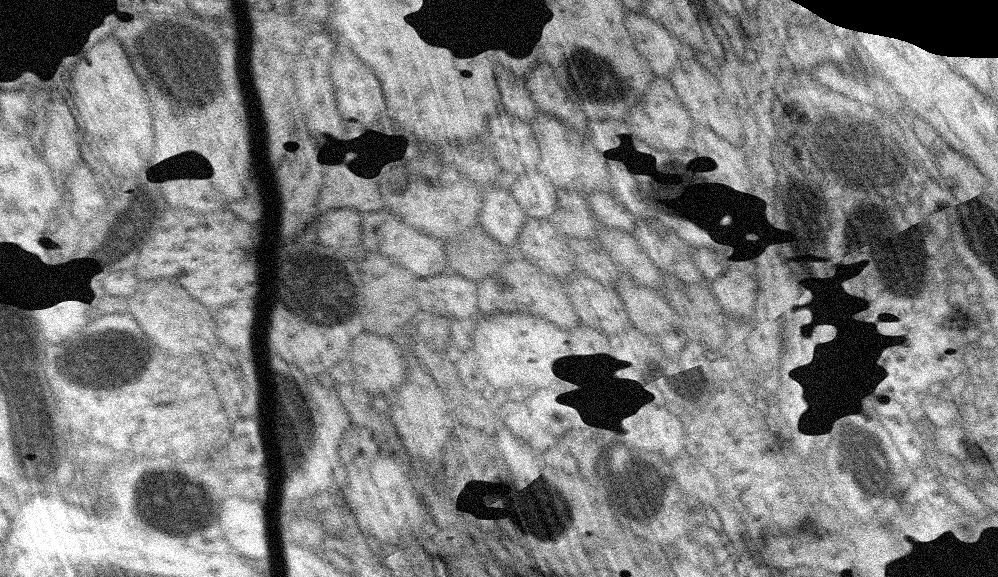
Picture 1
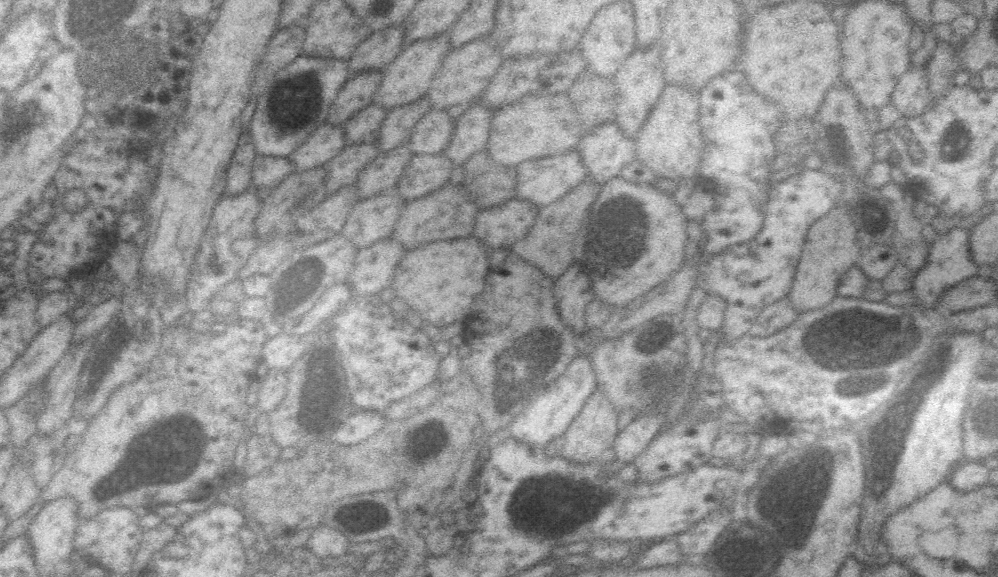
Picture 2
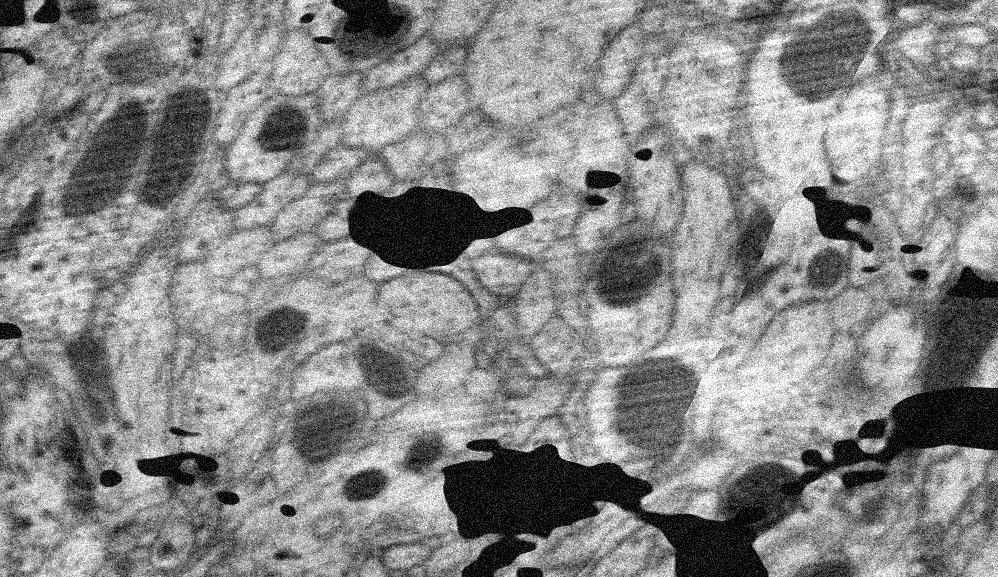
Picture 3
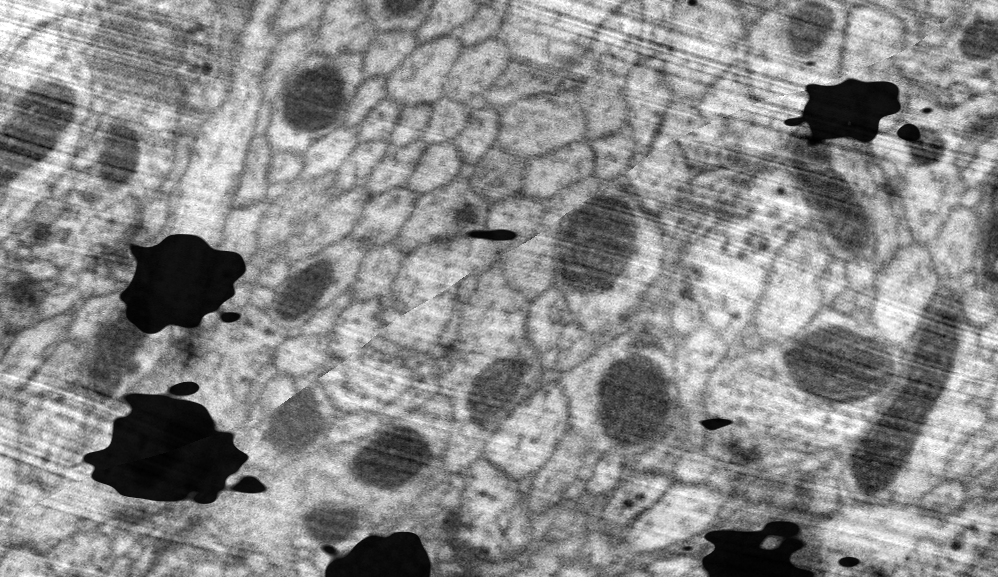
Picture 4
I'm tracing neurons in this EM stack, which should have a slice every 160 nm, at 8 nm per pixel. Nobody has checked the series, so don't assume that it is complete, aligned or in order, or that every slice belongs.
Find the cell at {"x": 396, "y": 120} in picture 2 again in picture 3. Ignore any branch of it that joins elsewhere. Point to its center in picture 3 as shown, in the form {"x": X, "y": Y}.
{"x": 372, "y": 178}

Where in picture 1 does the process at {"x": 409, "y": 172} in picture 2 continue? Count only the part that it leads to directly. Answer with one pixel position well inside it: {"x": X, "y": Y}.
{"x": 545, "y": 249}

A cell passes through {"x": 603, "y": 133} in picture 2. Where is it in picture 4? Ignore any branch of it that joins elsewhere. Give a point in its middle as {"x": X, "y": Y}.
{"x": 612, "y": 153}

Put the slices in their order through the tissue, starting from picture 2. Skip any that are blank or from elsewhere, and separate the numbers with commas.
2, 4, 1, 3

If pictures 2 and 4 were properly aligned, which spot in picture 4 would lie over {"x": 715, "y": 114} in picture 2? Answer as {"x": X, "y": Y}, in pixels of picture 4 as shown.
{"x": 722, "y": 98}

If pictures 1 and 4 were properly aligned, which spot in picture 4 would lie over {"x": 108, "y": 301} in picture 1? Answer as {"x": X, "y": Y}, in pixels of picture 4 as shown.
{"x": 843, "y": 297}

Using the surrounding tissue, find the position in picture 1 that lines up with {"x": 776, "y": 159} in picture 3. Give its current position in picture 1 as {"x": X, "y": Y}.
{"x": 230, "y": 202}

